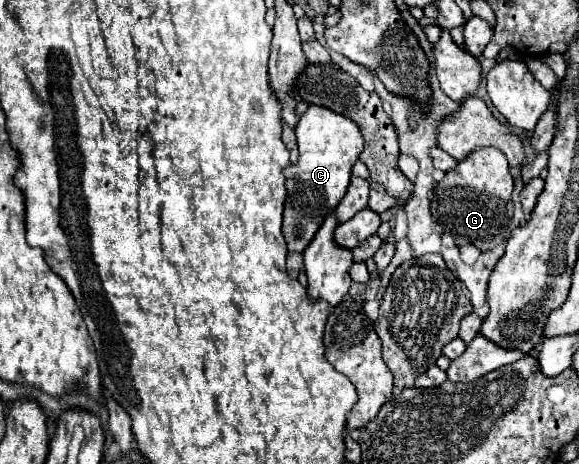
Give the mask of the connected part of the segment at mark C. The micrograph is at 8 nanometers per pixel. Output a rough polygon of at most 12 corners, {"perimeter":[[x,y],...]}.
{"perimeter":[[309,105],[283,169],[283,237],[303,253],[363,151],[359,127]]}

